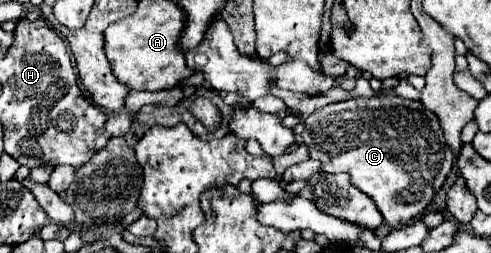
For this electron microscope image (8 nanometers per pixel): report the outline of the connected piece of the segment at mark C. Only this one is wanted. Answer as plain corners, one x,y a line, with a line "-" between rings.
354,97
354,99
342,101
342,103
330,103
330,105
322,107
322,109
316,109
316,111
304,121
304,125
306,125
306,131
302,133
302,139
304,139
304,143
306,143
308,149
310,149
310,157
322,161
322,171
326,171
326,173
346,171
346,173
350,173
350,175
352,175
352,183
354,183
356,187
360,187
360,191
364,191
368,197
372,197
372,201
376,201
376,207
380,209
384,221
386,221
388,225
392,225
392,227
402,227
402,225
414,221
416,217
420,217
420,215
424,213
424,209
432,203
432,199
434,199
434,195
436,195
436,189
440,189
440,187
444,185
446,177
450,175
450,171
452,171
452,167
454,167
454,155
452,155
452,151
448,149
448,145
446,145
446,141
444,141
444,135
442,135
442,131
440,131
440,123
436,121
436,115
430,115
420,101
410,101
410,99
402,99
402,97

